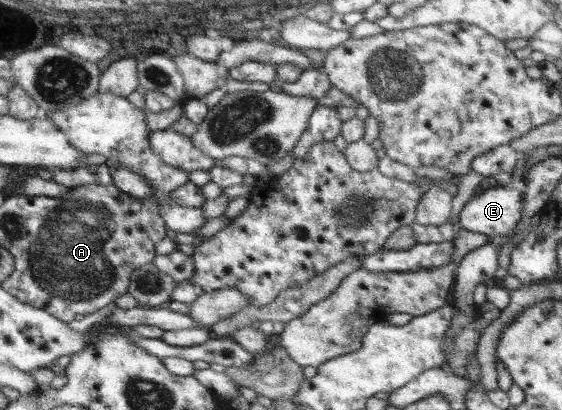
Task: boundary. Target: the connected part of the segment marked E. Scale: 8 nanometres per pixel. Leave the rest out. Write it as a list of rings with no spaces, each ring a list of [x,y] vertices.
[[[502,186],[478,192],[460,210],[458,227],[488,238],[507,236],[520,223],[524,210],[522,195]]]

